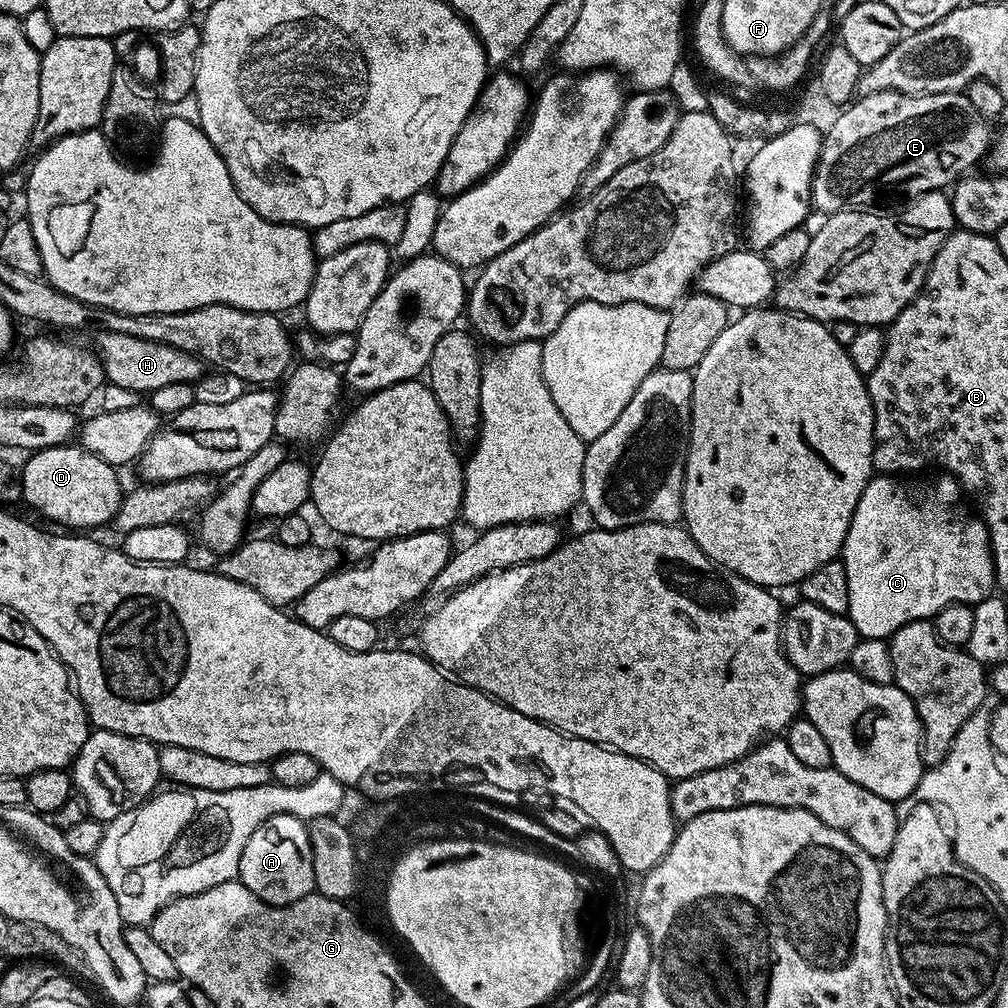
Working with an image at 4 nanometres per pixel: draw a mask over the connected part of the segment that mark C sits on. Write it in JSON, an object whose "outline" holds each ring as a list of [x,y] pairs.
{"outline":[[[876,474],[868,481],[866,490],[862,490],[862,498],[858,498],[858,506],[854,510],[854,518],[850,518],[850,530],[846,530],[846,542],[842,549],[842,559],[846,570],[846,583],[850,590],[850,606],[846,613],[848,621],[856,628],[860,638],[878,638],[888,640],[900,627],[915,620],[929,620],[939,614],[944,607],[951,604],[967,604],[975,606],[991,597],[996,587],[996,571],[992,561],[992,548],[988,545],[988,527],[979,515],[967,512],[960,505],[962,489],[956,477],[951,474],[940,474],[933,480],[912,480],[909,484],[899,484],[897,477],[892,474]]]}

